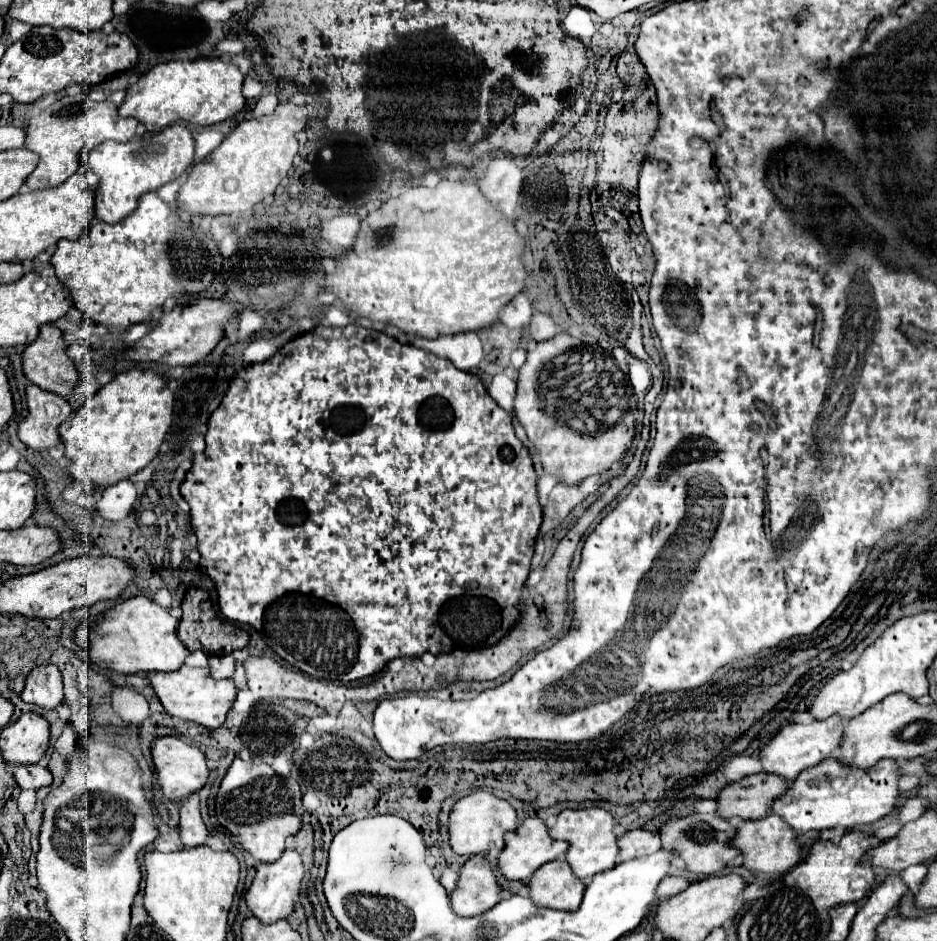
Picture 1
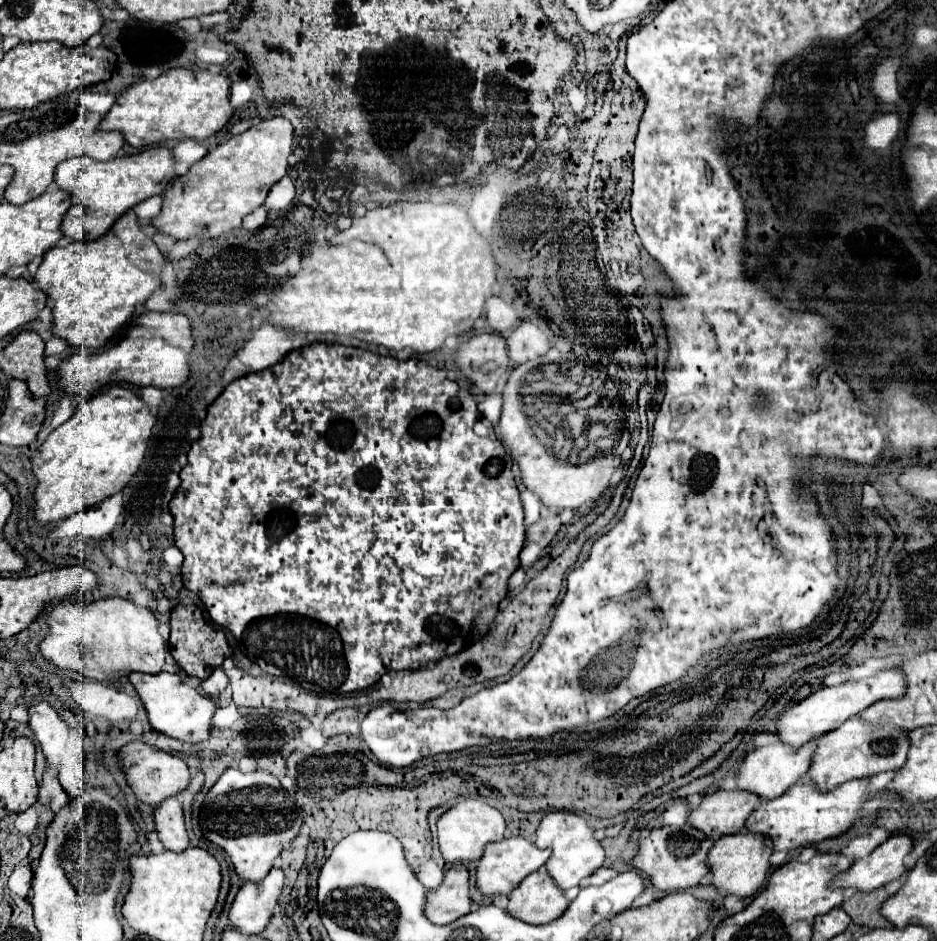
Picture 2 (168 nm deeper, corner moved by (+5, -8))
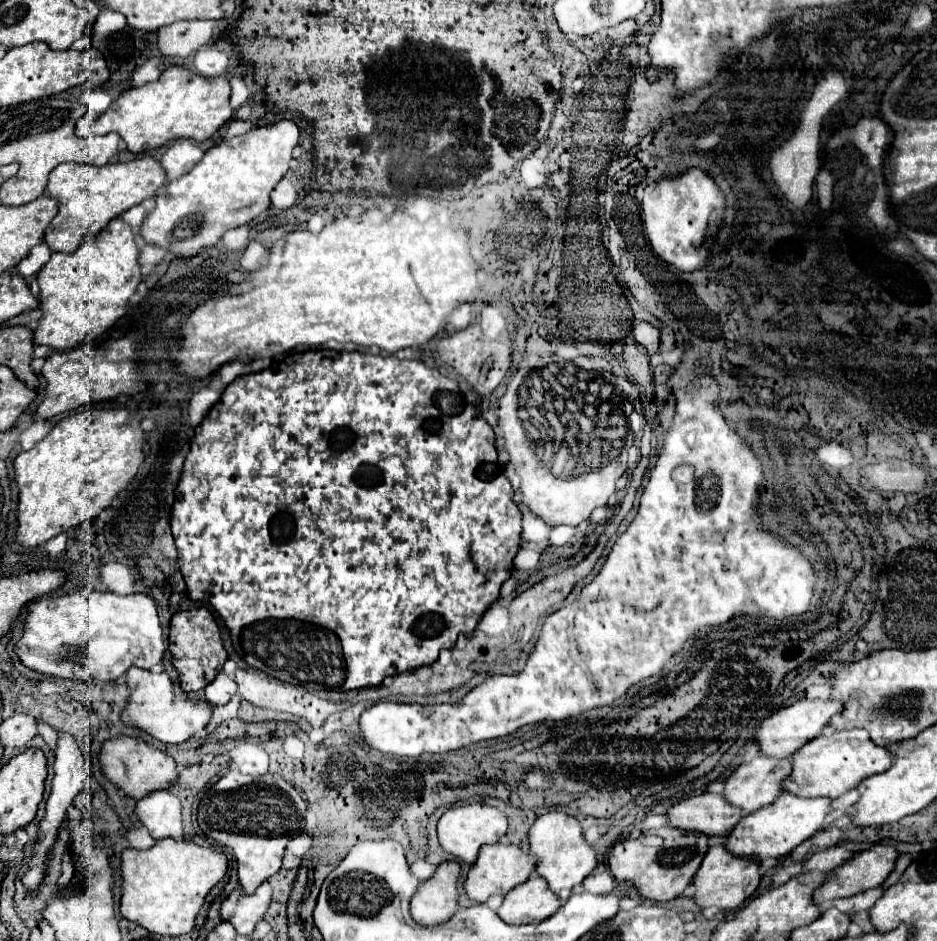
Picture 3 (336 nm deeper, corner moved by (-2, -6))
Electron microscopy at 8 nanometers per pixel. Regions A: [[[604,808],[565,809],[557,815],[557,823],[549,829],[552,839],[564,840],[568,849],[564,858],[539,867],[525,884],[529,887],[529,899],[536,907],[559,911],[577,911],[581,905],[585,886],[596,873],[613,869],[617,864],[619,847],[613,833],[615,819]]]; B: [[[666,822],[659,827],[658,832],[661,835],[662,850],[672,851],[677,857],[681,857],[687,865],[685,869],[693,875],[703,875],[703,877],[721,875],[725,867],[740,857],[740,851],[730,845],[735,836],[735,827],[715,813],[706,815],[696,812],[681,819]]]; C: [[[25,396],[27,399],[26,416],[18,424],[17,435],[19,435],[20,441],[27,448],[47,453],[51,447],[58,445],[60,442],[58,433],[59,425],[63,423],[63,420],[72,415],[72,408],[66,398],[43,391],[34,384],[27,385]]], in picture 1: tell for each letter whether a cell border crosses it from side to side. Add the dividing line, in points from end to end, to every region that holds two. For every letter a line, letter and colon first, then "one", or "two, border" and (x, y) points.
A: two, border (564, 858), (570, 870), (586, 883)
B: one
C: one

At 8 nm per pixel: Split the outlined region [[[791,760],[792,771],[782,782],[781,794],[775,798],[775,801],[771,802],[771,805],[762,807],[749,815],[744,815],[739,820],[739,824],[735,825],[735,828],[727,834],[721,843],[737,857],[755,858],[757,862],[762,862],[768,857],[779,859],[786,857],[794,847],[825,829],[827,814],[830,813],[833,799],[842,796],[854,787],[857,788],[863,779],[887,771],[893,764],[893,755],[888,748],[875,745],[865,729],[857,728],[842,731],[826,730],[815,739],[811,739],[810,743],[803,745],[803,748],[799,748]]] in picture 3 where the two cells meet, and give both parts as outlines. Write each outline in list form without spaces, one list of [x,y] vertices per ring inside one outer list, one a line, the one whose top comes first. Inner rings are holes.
[[[857,728],[842,731],[826,730],[815,739],[811,739],[810,743],[803,745],[803,748],[799,748],[798,752],[793,754],[791,760],[792,771],[786,777],[786,780],[783,780],[782,791],[787,791],[787,793],[803,798],[827,797],[833,800],[850,789],[857,788],[857,785],[863,779],[887,771],[893,764],[893,755],[888,748],[875,745],[875,742],[871,741],[870,735],[865,729]]]
[[[782,791],[775,798],[775,801],[771,802],[771,805],[762,807],[762,809],[758,809],[749,815],[744,815],[739,820],[739,824],[735,825],[735,828],[727,834],[721,844],[737,857],[755,858],[757,862],[762,862],[768,857],[782,859],[794,847],[825,829],[831,802],[832,799],[827,797],[803,798]]]

